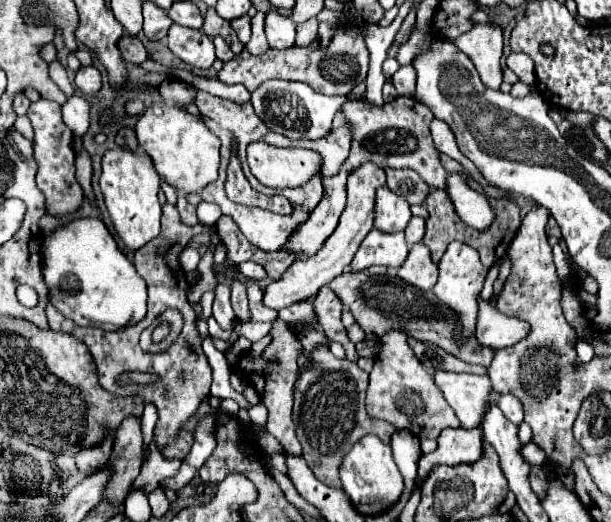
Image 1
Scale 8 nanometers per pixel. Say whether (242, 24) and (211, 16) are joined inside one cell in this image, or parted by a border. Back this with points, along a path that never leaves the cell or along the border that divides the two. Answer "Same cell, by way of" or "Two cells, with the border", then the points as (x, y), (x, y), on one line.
Two cells, with the border (231, 21), (232, 27), (234, 28), (234, 31), (236, 31), (238, 39), (240, 39), (240, 41), (243, 44), (245, 44)

